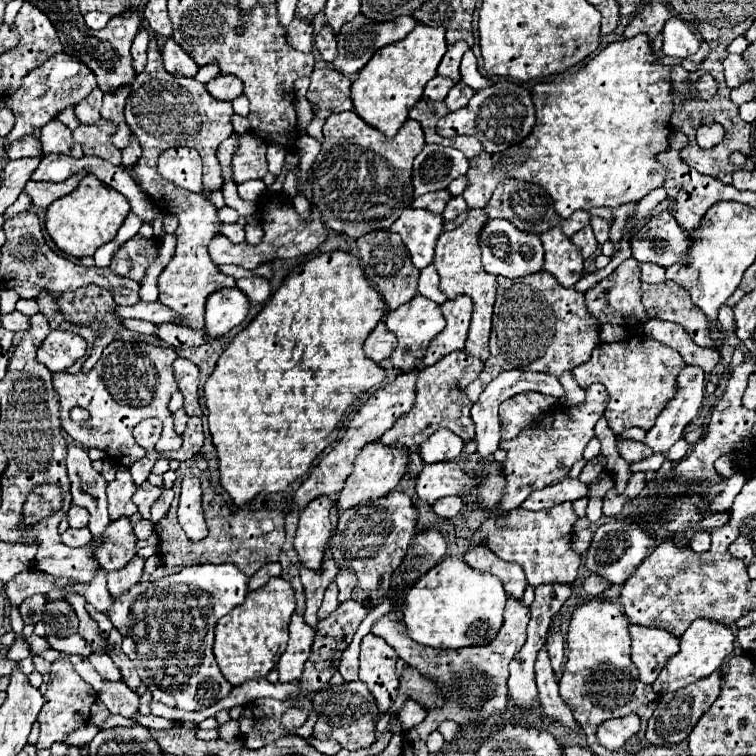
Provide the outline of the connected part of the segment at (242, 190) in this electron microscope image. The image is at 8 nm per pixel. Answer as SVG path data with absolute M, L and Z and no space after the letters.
M258 180L244 182L244 184L238 186L238 194L240 194L244 200L250 200L250 202L256 202L264 190L266 190L264 182L258 182Z

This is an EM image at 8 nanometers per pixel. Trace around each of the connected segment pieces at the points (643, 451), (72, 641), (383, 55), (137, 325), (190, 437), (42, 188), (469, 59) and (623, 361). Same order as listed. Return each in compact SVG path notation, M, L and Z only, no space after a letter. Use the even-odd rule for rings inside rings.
M636 440L618 442L618 452L628 462L640 462L640 460L652 456L652 450L644 442L636 442Z
M72 634L68 638L58 638L58 636L44 636L50 644L50 648L58 650L58 652L66 652L66 654L80 654L80 656L90 656L92 648L90 644L80 636L80 634Z
M418 24L404 40L380 48L370 58L370 62L358 72L358 78L352 82L352 102L354 102L356 114L364 122L368 122L370 126L378 128L386 138L394 138L396 136L396 132L400 130L400 126L408 120L410 108L422 98L422 92L424 92L426 82L436 76L436 68L438 68L438 64L440 64L440 60L442 60L442 56L446 52L444 32L446 30L442 30L442 28L432 28L432 26Z
M122 318L122 326L128 328L128 330L134 330L134 332L142 332L142 334L152 334L154 332L154 324L146 322L146 320L134 320L134 318Z
M192 416L188 420L188 426L186 426L186 432L182 434L182 448L172 452L172 454L166 454L166 458L176 458L176 460L190 460L194 454L200 452L202 444L204 444L204 428L202 428L202 420Z
M82 170L82 172L72 174L68 180L58 182L58 184L54 184L54 182L34 182L34 180L30 180L24 190L32 196L34 208L48 208L54 200L62 198L64 194L74 192L74 190L78 188L78 182L80 182L86 174L88 174L88 172Z
M468 50L468 52L462 56L460 76L462 76L462 80L464 80L472 90L480 90L480 88L486 88L486 86L492 84L488 78L484 78L484 76L478 72L476 56L474 56L472 50Z
M634 334L626 336L620 342L598 344L592 352L592 358L572 372L582 388L590 382L600 382L606 386L610 402L604 418L608 420L612 432L620 434L632 426L638 426L642 430L650 430L654 426L658 414L666 408L666 402L674 398L674 390L678 388L676 378L684 366L686 364L682 356L674 348L664 346L658 340L648 338L646 334Z

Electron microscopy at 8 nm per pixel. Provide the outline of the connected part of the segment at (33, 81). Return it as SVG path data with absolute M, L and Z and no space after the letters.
M60 52L60 54L52 56L48 62L34 68L24 78L22 88L6 100L6 106L16 116L16 124L4 140L14 142L14 140L20 140L26 134L34 134L36 128L42 128L44 124L54 120L54 116L60 110L64 110L66 106L74 106L80 100L84 100L94 88L96 88L96 78L94 78L94 74L90 74L90 68L86 68L86 64L82 64L74 56L68 56L66 52Z

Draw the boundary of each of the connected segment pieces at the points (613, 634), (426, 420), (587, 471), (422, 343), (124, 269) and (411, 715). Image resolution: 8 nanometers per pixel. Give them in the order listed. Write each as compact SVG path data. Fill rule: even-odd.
M588 600L574 610L568 628L568 662L564 664L564 674L560 678L560 698L570 706L576 722L582 726L588 746L594 754L602 750L596 740L596 730L602 722L610 718L622 718L628 714L638 714L644 722L644 730L636 734L642 738L646 732L646 722L650 720L654 706L658 706L658 694L648 684L638 680L638 670L630 660L630 620L616 602L608 600Z
M452 352L434 366L426 366L416 380L416 400L408 414L400 416L396 424L384 432L380 442L384 444L402 444L402 446L420 446L424 440L428 440L436 430L448 428L454 434L462 436L464 442L470 442L474 438L474 422L470 418L470 406L472 402L466 396L466 386L478 378L482 370L482 362L478 362L472 356L466 356L466 352Z
M598 454L596 458L592 458L592 460L584 466L584 470L580 472L578 480L590 486L590 484L592 484L592 480L594 480L594 478L598 478L598 476L604 472L604 468L606 468L606 456Z
M420 294L414 296L414 300L402 304L400 308L392 310L388 316L386 316L386 328L390 332L396 334L398 338L398 348L396 352L392 354L392 364L398 368L398 370L404 370L404 372L410 372L414 366L420 364L420 360L424 358L426 354L426 348L428 344L432 342L432 338L436 334L440 334L444 330L444 316L440 312L440 306Z
M136 234L134 238L130 238L128 242L124 242L112 262L110 262L110 270L118 276L126 276L130 280L140 282L146 274L146 268L156 260L158 256L158 238L146 240L140 234Z
M408 700L404 704L404 710L400 712L400 722L404 724L404 730L418 726L424 718L426 718L426 710L422 706L418 706L418 702L414 702L414 700Z

